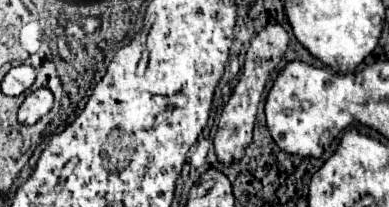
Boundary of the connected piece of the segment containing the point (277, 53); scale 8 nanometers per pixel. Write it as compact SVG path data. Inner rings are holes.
M268 24L252 38L250 48L246 52L242 78L240 78L238 86L234 88L230 100L224 106L224 112L220 116L218 130L216 130L216 136L214 136L214 150L216 150L216 156L222 164L230 164L234 160L232 154L238 146L246 148L252 142L252 130L254 130L254 124L256 124L256 112L258 112L262 92L264 92L264 88L270 80L270 74L280 64L280 60L284 58L286 50L288 50L288 32L280 24Z

